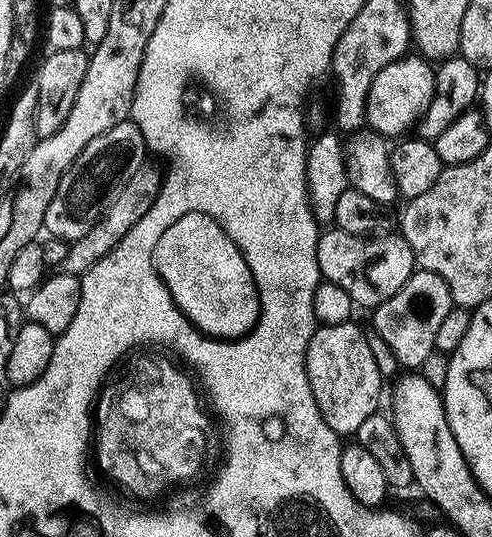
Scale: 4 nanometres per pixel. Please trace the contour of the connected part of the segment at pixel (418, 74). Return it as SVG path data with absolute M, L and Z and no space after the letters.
M409 53L404 58L391 61L389 65L375 74L375 79L371 83L366 100L366 124L386 137L404 136L408 132L405 130L408 127L409 130L414 128L421 115L424 114L426 106L430 104L436 84L434 68L427 59Z

